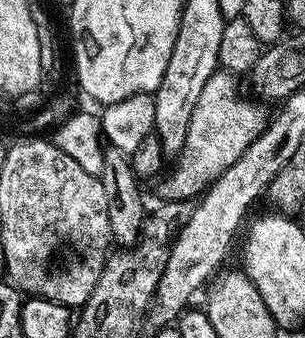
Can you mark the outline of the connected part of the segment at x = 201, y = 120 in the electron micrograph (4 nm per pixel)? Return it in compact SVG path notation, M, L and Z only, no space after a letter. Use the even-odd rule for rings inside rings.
M218 69L215 74L211 77L207 77L207 85L203 85L203 93L199 93L199 101L195 101L195 109L191 113L191 125L187 125L187 141L183 141L183 149L175 157L175 162L173 168L169 171L169 176L158 185L157 191L165 199L170 199L171 202L177 203L180 199L193 199L196 200L198 197L204 195L210 185L212 185L219 176L223 173L227 173L227 169L231 169L231 165L235 165L235 161L239 161L239 157L243 157L245 150L255 142L265 132L265 128L269 125L269 120L271 118L270 112L265 112L266 104L264 102L258 101L256 98L248 97L249 99L244 99L243 96L237 95L237 83L239 83L238 76L234 75L232 71L223 71Z

